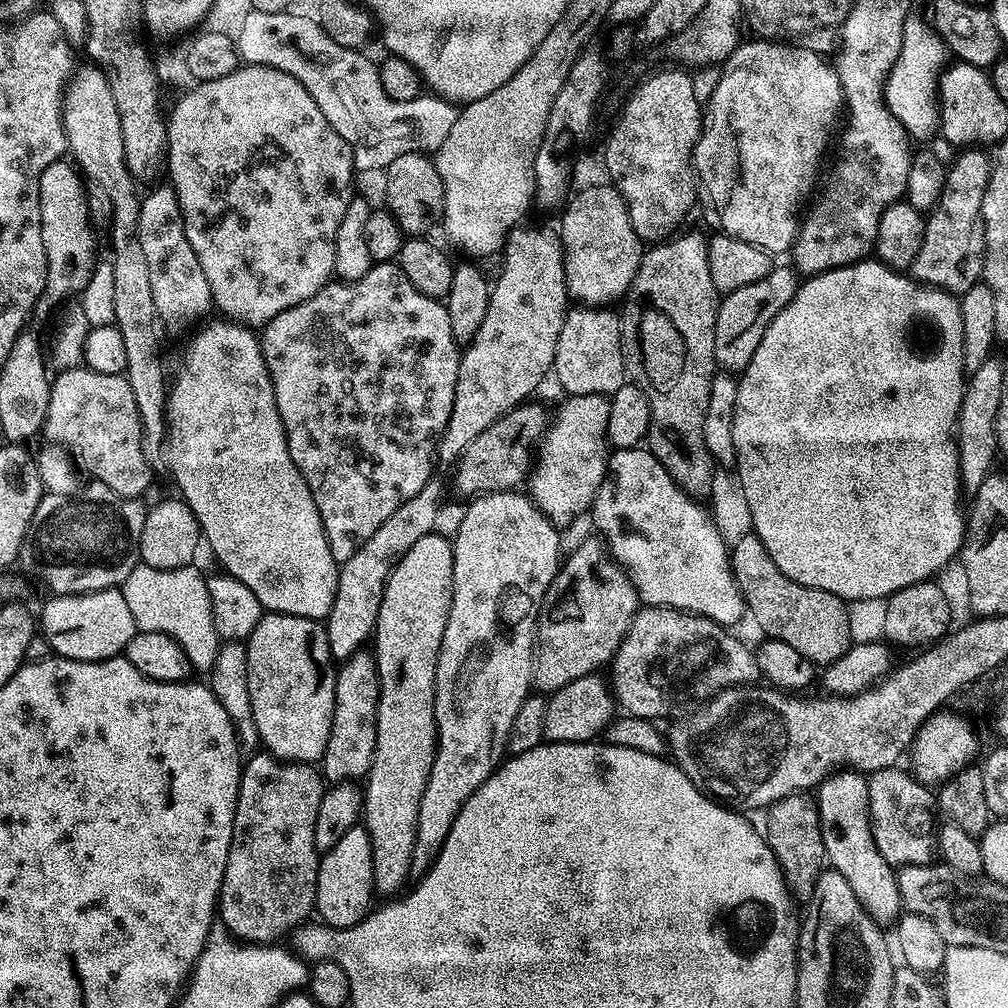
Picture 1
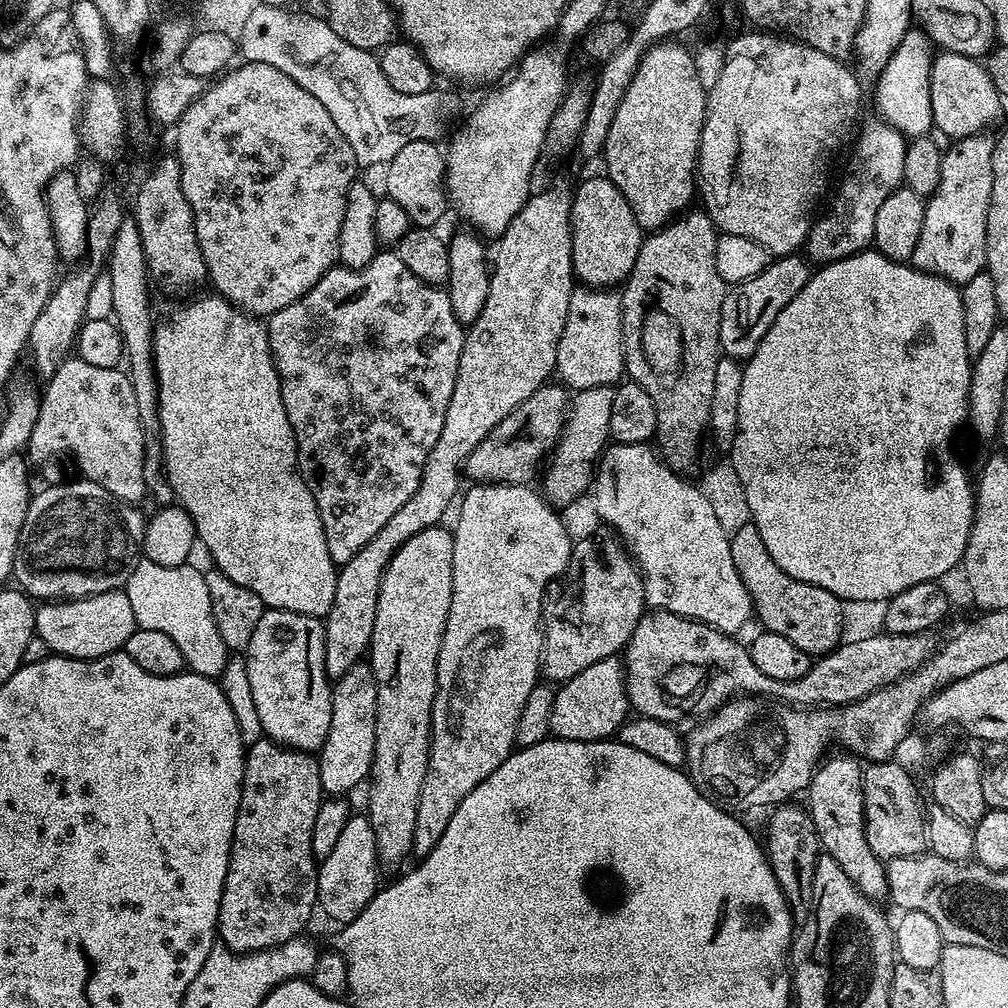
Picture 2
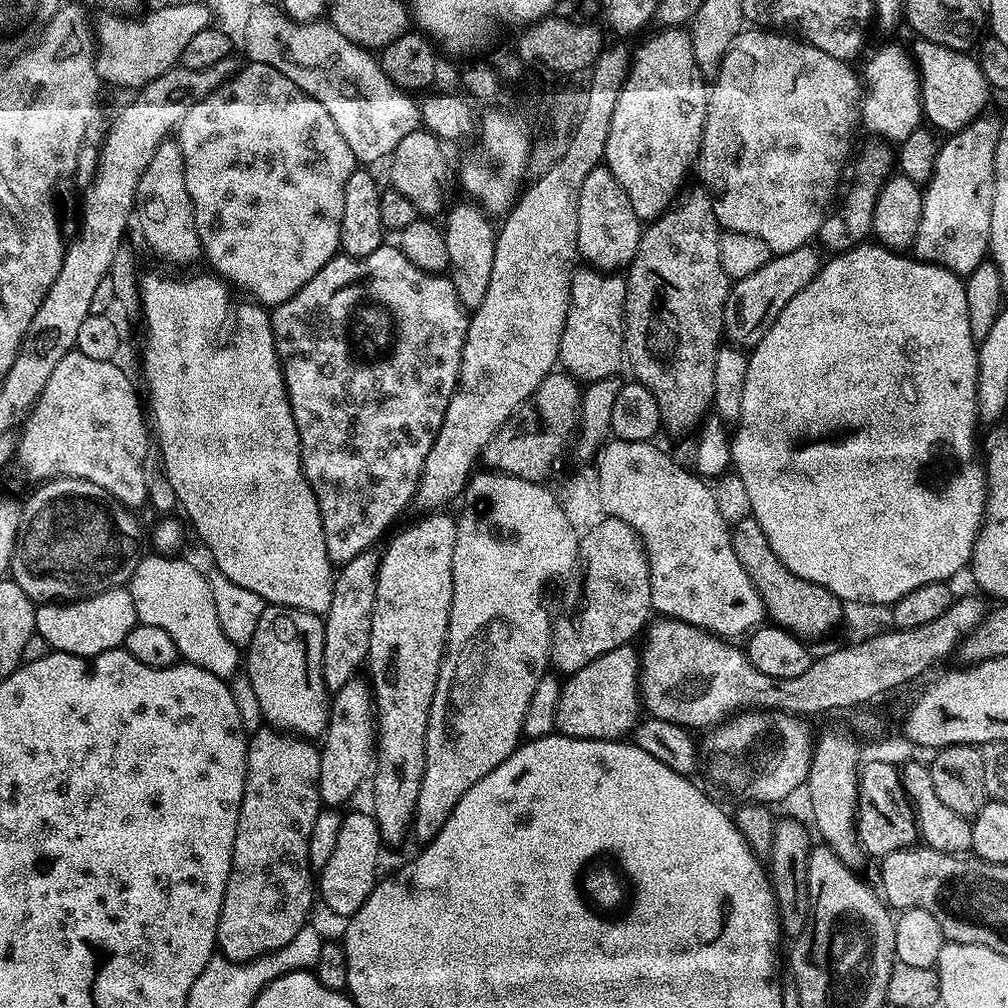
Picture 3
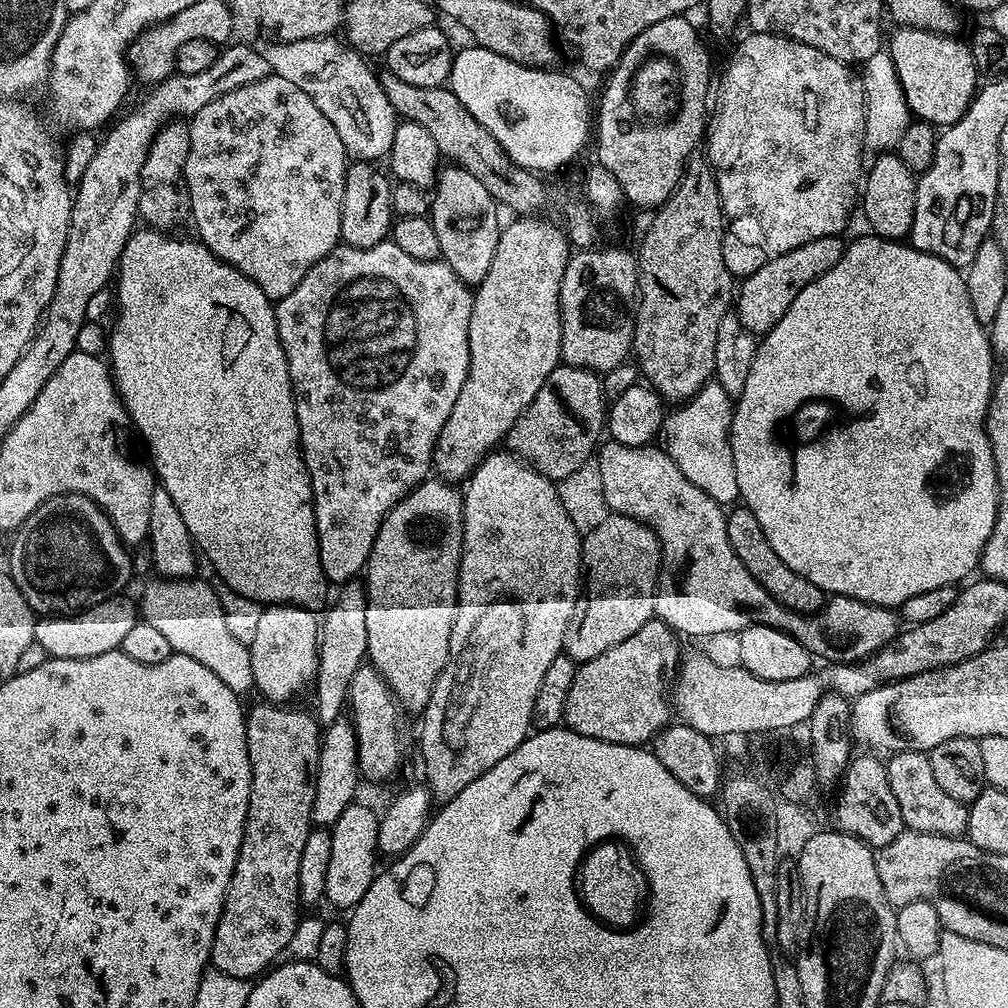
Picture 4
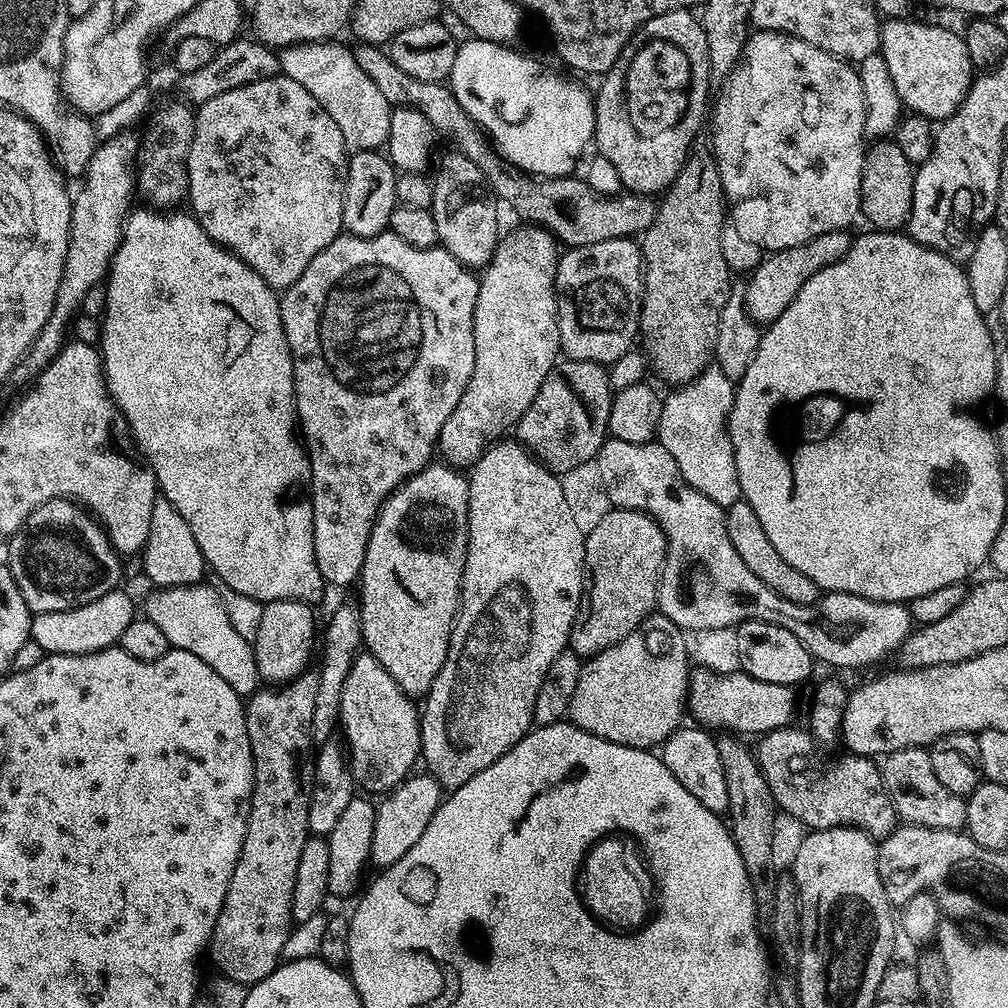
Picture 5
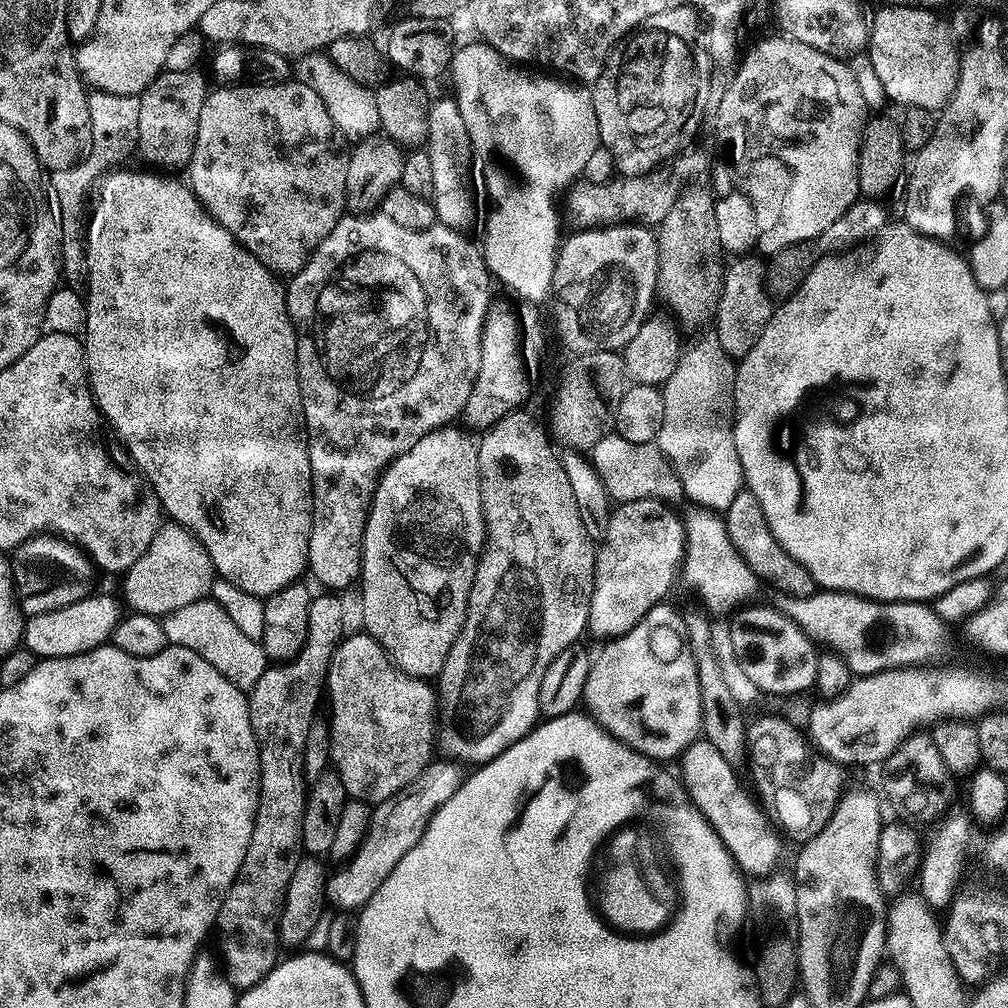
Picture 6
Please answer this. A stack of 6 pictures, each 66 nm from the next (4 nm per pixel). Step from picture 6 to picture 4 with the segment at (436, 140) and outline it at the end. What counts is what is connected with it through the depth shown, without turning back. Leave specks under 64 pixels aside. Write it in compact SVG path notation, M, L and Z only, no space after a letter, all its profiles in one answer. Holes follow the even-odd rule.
M455 166L439 169L430 196L430 219L434 234L438 234L440 256L444 263L469 286L479 286L490 271L490 262L494 262L494 250L498 250L502 231L500 216L496 211L498 205L490 190L486 190L486 186L482 186L482 182L478 182L470 170Z

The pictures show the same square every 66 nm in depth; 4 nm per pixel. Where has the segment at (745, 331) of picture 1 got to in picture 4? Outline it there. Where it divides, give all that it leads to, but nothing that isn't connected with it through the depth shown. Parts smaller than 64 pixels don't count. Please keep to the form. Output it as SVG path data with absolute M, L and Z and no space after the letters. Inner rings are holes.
M840 236L814 238L814 242L806 242L806 246L773 255L761 268L754 270L754 274L743 277L741 284L744 285L741 288L739 285L734 296L734 315L740 319L742 326L753 334L771 330L778 318L790 310L790 302L794 302L794 298L798 298L798 294L806 290L810 282L826 274L826 270L838 266L846 247L845 241L842 241Z

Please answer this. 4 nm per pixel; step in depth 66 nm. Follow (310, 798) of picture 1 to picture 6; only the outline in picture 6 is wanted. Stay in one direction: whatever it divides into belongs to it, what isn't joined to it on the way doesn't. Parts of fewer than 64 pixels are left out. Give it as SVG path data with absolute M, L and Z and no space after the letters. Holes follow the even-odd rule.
M319 594L313 595L312 601L310 602L310 610L308 611L308 633L306 634L306 642L302 646L302 650L296 655L293 660L287 662L276 662L269 666L264 673L262 674L262 678L258 678L258 682L254 687L252 687L252 691L247 693L248 698L248 709L250 710L250 726L254 730L254 738L256 739L256 745L258 746L258 750L260 751L260 801L258 802L258 810L256 811L256 821L254 822L254 830L250 834L250 846L246 846L246 858L242 858L242 866L238 870L238 874L234 878L234 882L230 886L230 890L226 894L226 898L222 902L222 906L220 907L220 913L218 914L218 918L216 919L214 928L218 933L220 931L220 952L219 955L222 957L222 971L225 976L227 976L229 982L232 984L233 988L237 990L243 990L245 988L253 988L255 984L258 982L262 982L262 978L266 978L266 974L270 974L270 970L275 968L278 963L278 955L276 956L276 948L279 949L281 947L280 943L280 915L282 914L282 910L284 909L284 899L286 898L286 886L290 886L290 878L294 874L294 866L298 866L298 862L300 861L300 857L304 852L304 843L302 842L302 814L304 813L304 804L308 800L308 788L306 787L306 781L304 779L304 751L306 750L306 734L310 734L310 722L312 720L317 719L318 712L316 712L316 707L319 706L320 700L322 704L322 697L326 692L326 681L328 679L328 667L330 666L330 662L332 661L332 655L334 654L334 650L336 649L336 645L340 643L342 637L345 635L346 629L344 629L344 604L339 600L339 595L336 594L320 594L324 596L319 596Z

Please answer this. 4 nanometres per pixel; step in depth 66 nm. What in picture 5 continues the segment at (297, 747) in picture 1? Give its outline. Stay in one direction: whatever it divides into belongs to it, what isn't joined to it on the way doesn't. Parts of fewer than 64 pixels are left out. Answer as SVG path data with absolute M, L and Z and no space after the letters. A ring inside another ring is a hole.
M270 600L264 604L262 623L258 625L258 638L252 646L261 681L279 686L293 680L309 667L308 655L312 652L312 639L318 636L312 612L313 605L304 604L300 600Z

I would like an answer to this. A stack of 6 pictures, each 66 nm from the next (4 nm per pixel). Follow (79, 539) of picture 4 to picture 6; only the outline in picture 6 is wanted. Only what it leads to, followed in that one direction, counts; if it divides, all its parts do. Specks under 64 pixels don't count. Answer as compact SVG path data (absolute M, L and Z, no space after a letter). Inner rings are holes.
M37 534L32 539L17 544L10 559L12 561L12 580L16 584L16 601L20 603L20 610L27 617L65 608L93 595L95 588L92 587L96 584L97 569L91 559L75 543L69 542L59 535Z

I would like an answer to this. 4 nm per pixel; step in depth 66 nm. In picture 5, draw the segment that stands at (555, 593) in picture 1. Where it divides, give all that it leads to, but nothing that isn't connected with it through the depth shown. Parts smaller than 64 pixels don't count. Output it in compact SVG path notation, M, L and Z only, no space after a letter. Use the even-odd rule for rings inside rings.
M612 508L610 512L605 514L602 522L584 537L584 570L587 576L586 580L586 603L583 605L582 611L576 621L576 625L572 627L572 639L570 641L571 651L577 652L582 658L597 656L602 650L606 650L610 646L614 646L618 642L622 642L626 638L626 634L630 634L634 629L644 621L647 616L653 615L654 609L658 604L660 594L660 575L664 572L664 559L668 556L668 539L664 537L664 532L660 528L660 524L652 516L648 516L645 512L638 510L626 510L625 508Z

